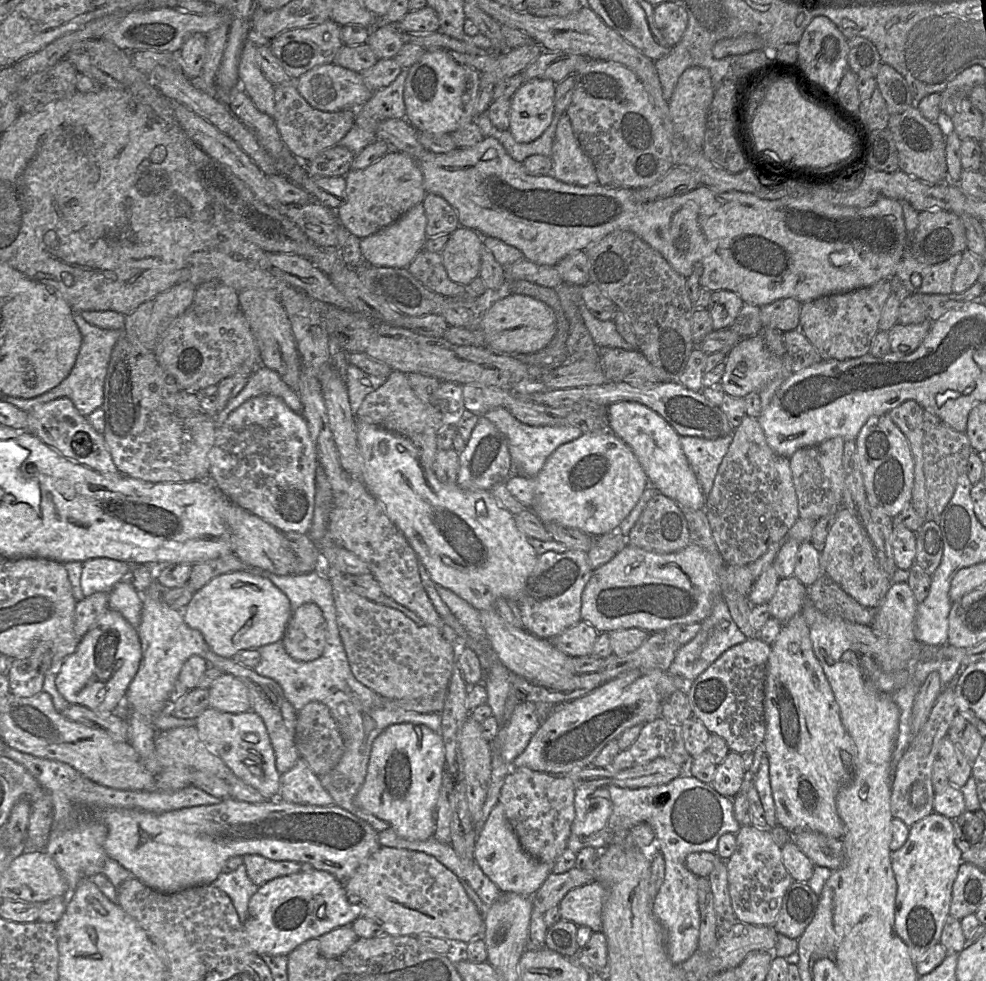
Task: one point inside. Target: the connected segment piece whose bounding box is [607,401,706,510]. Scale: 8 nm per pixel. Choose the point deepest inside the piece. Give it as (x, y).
(656, 444)

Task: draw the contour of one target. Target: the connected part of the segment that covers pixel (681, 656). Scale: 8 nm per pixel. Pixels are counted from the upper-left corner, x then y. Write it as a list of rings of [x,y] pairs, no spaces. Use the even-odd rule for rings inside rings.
[[[723,598],[715,602],[711,613],[700,624],[701,628],[697,635],[677,650],[676,656],[668,669],[671,674],[679,675],[688,682],[693,682],[730,647],[747,640],[747,637],[731,617]]]

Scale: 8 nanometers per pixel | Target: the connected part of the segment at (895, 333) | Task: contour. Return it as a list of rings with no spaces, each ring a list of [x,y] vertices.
[[[927,318],[916,324],[896,323],[888,330],[890,351],[899,354],[912,353],[928,334],[932,322]]]

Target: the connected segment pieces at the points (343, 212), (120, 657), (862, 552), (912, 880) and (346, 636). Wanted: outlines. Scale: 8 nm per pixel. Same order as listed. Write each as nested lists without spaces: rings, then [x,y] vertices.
[[[389,151],[363,170],[350,170],[345,179],[346,195],[335,214],[340,225],[360,239],[390,226],[427,195],[417,161],[398,151]]]
[[[108,608],[80,640],[76,650],[65,658],[56,674],[55,685],[69,704],[82,705],[96,712],[113,711],[117,706],[122,706],[128,686],[139,669],[141,658],[138,629],[131,626],[119,612]]]
[[[847,508],[839,509],[824,545],[818,550],[822,574],[829,576],[862,606],[868,608],[880,606],[892,584],[892,579],[880,564],[876,549],[866,529]]]
[[[934,811],[909,828],[904,845],[891,852],[891,864],[897,883],[894,927],[916,964],[940,943],[943,926],[950,915],[953,883],[964,861],[954,842],[953,825],[948,817]]]
[[[322,564],[321,572],[331,583],[339,634],[350,669],[360,683],[392,700],[417,699],[447,691],[458,649],[444,639],[439,629],[417,625],[400,611],[358,595],[343,583],[344,574],[332,567]]]

